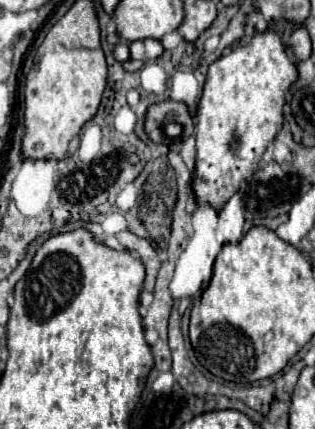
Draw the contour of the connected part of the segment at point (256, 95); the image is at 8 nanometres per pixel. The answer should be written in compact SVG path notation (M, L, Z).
M275 31L255 33L251 43L219 57L207 73L203 97L197 109L197 159L193 193L199 201L221 211L241 183L259 167L267 145L283 123L285 89L297 79L295 63L289 61L285 45Z

